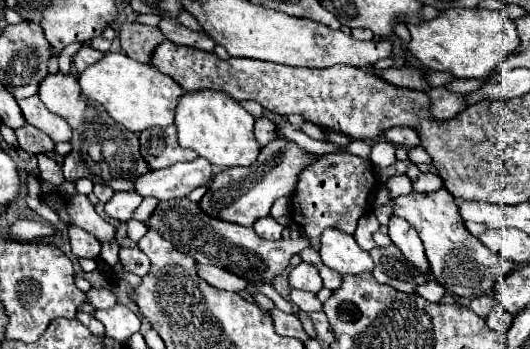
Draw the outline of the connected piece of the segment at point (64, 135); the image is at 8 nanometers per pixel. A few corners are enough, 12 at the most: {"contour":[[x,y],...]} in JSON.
{"contour":[[37,95],[19,107],[53,143],[71,139],[71,127],[51,113]]}

